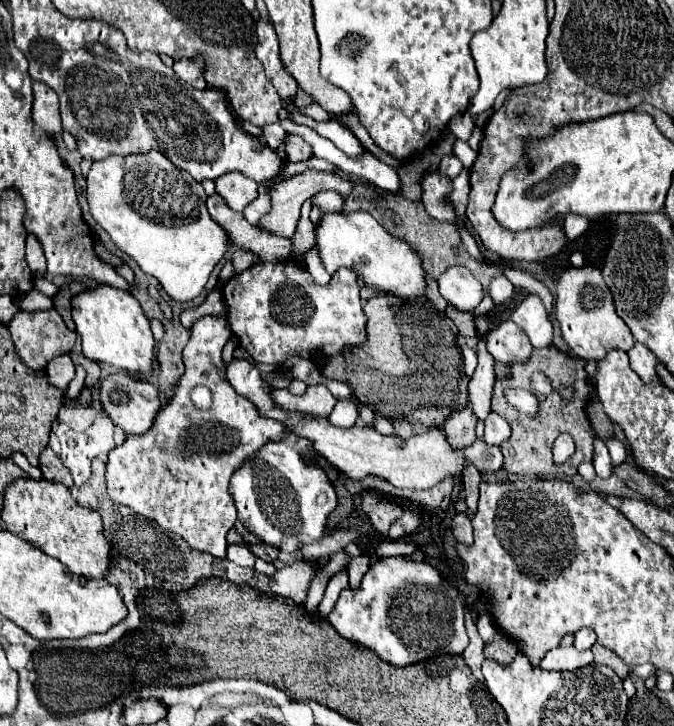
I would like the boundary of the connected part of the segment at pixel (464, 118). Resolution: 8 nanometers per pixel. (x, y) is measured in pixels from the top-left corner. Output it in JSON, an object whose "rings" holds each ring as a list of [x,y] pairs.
{"rings":[[[463,113],[463,115],[457,115],[451,123],[449,123],[449,129],[455,133],[457,139],[461,141],[469,141],[473,129],[475,129],[475,123],[473,123],[473,117],[469,113]]]}

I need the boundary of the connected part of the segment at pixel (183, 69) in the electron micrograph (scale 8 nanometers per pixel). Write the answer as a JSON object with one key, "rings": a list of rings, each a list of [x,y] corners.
{"rings":[[[175,61],[173,65],[173,71],[177,73],[179,79],[185,79],[185,83],[197,87],[197,89],[203,89],[203,73],[201,73],[201,61]]]}

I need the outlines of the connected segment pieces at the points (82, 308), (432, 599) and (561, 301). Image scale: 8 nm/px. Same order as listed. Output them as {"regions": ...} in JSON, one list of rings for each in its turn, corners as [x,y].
{"regions":[[[[97,285],[95,289],[83,291],[71,299],[73,321],[77,333],[83,341],[83,355],[97,361],[107,363],[117,369],[127,371],[131,377],[149,379],[153,369],[153,347],[155,339],[149,327],[149,319],[143,315],[139,301],[113,287],[113,285]]],[[[385,557],[369,567],[357,591],[347,587],[341,593],[327,619],[345,639],[369,647],[395,667],[403,667],[423,661],[431,653],[461,655],[469,645],[463,615],[463,595],[445,581],[439,569],[425,561]]],[[[597,267],[567,269],[557,281],[557,299],[555,299],[555,317],[561,325],[563,339],[569,343],[571,353],[589,361],[599,361],[611,349],[629,351],[635,343],[625,321],[615,313],[613,297],[605,285],[601,271]]]]}

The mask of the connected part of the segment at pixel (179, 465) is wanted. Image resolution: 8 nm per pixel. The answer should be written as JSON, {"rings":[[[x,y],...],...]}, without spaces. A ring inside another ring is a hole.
{"rings":[[[207,315],[207,317],[201,317],[201,319],[199,319],[199,321],[195,321],[195,325],[193,325],[193,329],[191,329],[191,339],[189,339],[189,345],[187,345],[187,347],[185,347],[185,353],[183,353],[183,361],[185,361],[185,373],[183,373],[183,377],[181,377],[181,379],[179,379],[179,385],[177,385],[177,389],[175,389],[175,395],[173,395],[173,399],[171,399],[171,401],[167,401],[167,405],[165,405],[165,407],[163,407],[163,409],[161,409],[161,415],[157,415],[157,421],[155,421],[155,423],[153,423],[153,429],[151,429],[151,431],[149,431],[149,433],[147,433],[147,435],[145,435],[145,437],[133,437],[133,435],[129,435],[129,437],[127,437],[127,439],[125,439],[125,443],[123,443],[123,445],[121,445],[121,447],[115,447],[115,449],[113,449],[113,451],[111,451],[111,453],[109,453],[109,459],[107,459],[107,471],[105,471],[105,479],[107,479],[107,489],[109,489],[109,495],[111,495],[111,499],[113,499],[113,501],[115,501],[115,503],[121,503],[121,505],[127,505],[127,507],[131,507],[131,509],[133,509],[133,511],[135,511],[135,513],[139,513],[139,515],[143,515],[143,517],[147,517],[147,519],[151,519],[151,521],[155,521],[155,523],[157,523],[157,525],[159,525],[159,527],[161,527],[161,529],[165,529],[165,531],[169,531],[169,533],[175,533],[175,535],[179,535],[179,537],[183,537],[183,539],[185,539],[185,541],[187,541],[187,543],[189,543],[189,547],[191,547],[191,549],[195,549],[195,551],[203,551],[203,553],[211,553],[211,555],[215,555],[215,557],[221,557],[221,559],[223,559],[223,557],[225,557],[225,549],[227,549],[227,539],[225,539],[225,537],[227,537],[227,531],[229,531],[229,529],[231,529],[231,527],[233,527],[233,525],[235,525],[235,521],[237,521],[237,511],[235,511],[235,501],[233,501],[233,495],[231,495],[231,493],[229,493],[229,483],[231,483],[231,477],[233,477],[233,473],[235,473],[235,471],[237,471],[237,469],[241,469],[241,467],[243,467],[243,463],[245,463],[245,461],[249,461],[249,459],[251,459],[251,457],[253,457],[253,455],[255,455],[255,453],[257,453],[257,451],[259,451],[259,449],[261,449],[261,447],[263,447],[263,445],[265,445],[265,443],[267,443],[267,441],[283,441],[283,439],[285,439],[285,437],[287,437],[287,435],[289,435],[289,433],[291,433],[291,429],[289,429],[289,427],[287,427],[287,425],[283,425],[283,423],[281,423],[281,421],[275,421],[275,419],[269,419],[269,417],[263,417],[263,415],[261,415],[261,413],[259,413],[259,409],[257,409],[257,407],[255,407],[255,405],[253,405],[253,403],[251,403],[251,419],[249,419],[249,417],[247,417],[247,413],[245,413],[245,401],[249,401],[249,399],[247,399],[247,397],[243,397],[243,395],[239,395],[239,393],[237,393],[237,391],[235,391],[235,389],[233,389],[233,387],[231,387],[231,385],[229,385],[229,381],[227,381],[227,375],[225,375],[225,363],[223,363],[223,359],[221,359],[221,351],[223,351],[223,345],[225,345],[225,343],[227,343],[227,339],[229,339],[229,337],[231,337],[231,327],[229,327],[229,323],[227,323],[227,319],[225,319],[225,315],[217,315],[217,317],[215,317],[215,315]],[[195,385],[207,385],[207,387],[209,387],[209,389],[211,389],[211,393],[213,393],[213,405],[211,405],[211,407],[209,407],[209,409],[207,409],[207,411],[199,411],[199,409],[197,409],[197,407],[195,407],[195,405],[193,405],[193,401],[191,401],[191,395],[189,395],[189,393],[191,393],[191,389],[193,389],[193,387],[195,387]],[[247,419],[249,419],[249,421],[251,421],[251,445],[237,445],[237,435],[239,435],[239,431],[243,431],[243,429],[245,429],[245,427],[247,427],[247,423],[249,423],[249,421],[247,421]],[[193,429],[197,429],[197,443],[193,443],[193,441],[191,441],[191,431],[193,431]]]}

